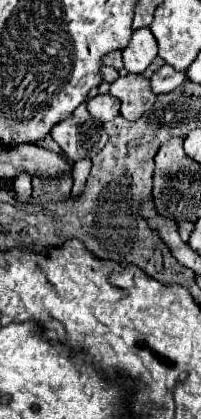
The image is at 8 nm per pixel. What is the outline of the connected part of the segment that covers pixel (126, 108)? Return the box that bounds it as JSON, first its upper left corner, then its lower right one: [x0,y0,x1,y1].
[109,74,157,122]

